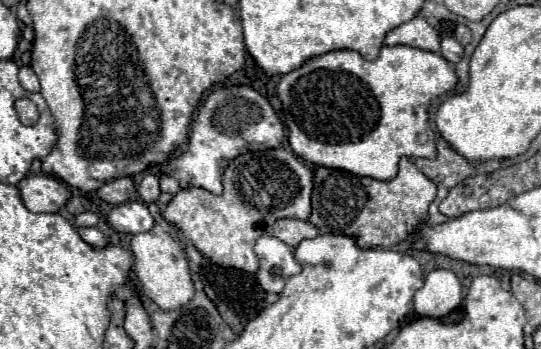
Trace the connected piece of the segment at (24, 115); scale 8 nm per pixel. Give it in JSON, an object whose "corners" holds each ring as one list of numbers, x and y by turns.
{"corners":[[22,98,16,102,16,112,18,112,18,118,24,126,32,126,38,122,38,110,36,110,36,104,30,102,28,98]]}

